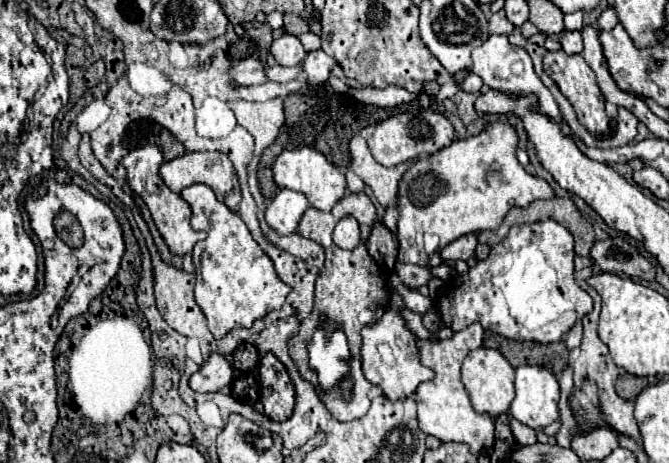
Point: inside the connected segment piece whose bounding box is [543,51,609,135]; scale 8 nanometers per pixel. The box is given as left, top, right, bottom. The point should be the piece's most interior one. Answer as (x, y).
(575, 78)

